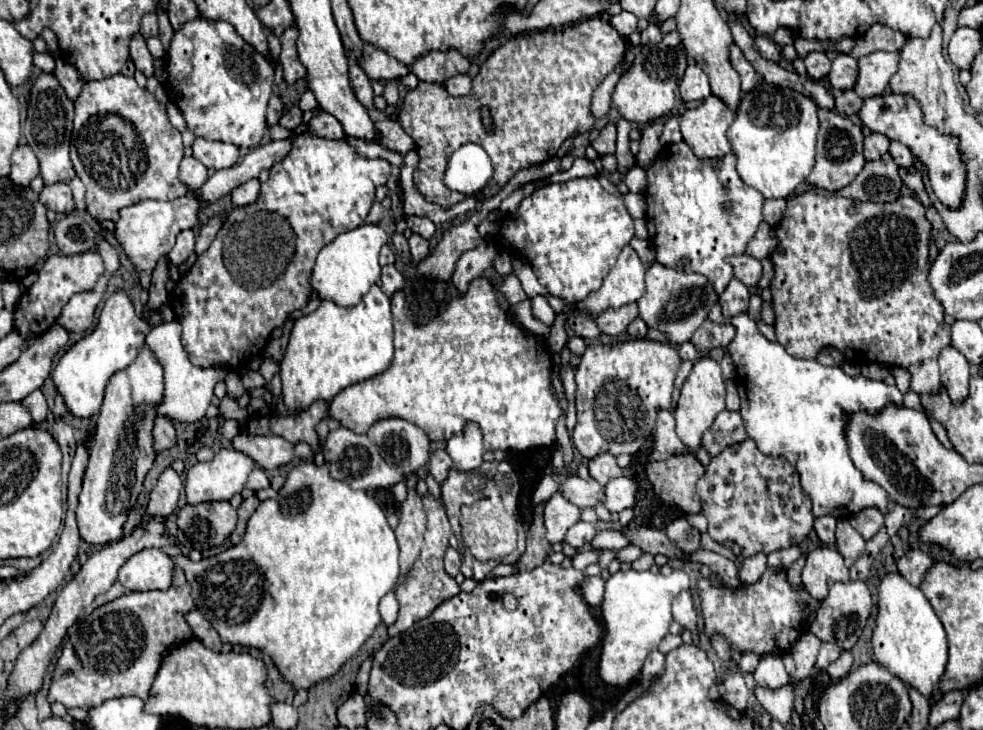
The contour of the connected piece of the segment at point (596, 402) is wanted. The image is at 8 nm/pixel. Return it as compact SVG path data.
M629 340L617 346L593 344L581 358L575 372L577 382L577 424L573 430L573 444L585 458L595 458L597 454L611 452L615 456L627 452L635 454L645 438L655 428L655 416L661 408L671 408L671 392L677 370L681 366L679 354L667 342L657 340Z

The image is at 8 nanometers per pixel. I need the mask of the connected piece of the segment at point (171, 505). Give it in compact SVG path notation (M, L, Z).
M171 466L165 468L165 472L159 476L157 486L151 492L149 506L147 506L147 512L141 520L141 524L145 524L145 520L151 516L169 516L177 506L181 488L183 488L183 484L181 484L179 474Z

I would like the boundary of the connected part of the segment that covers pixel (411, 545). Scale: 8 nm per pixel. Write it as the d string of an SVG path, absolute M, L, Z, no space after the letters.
M409 490L407 500L401 504L399 526L395 528L397 542L401 548L401 572L409 572L419 556L423 544L423 532L427 526L427 516L423 508L423 498L417 490Z

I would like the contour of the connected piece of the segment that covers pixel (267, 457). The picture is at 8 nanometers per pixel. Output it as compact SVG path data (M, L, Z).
M249 436L233 438L233 448L247 454L263 470L275 470L293 460L293 444L281 436Z

